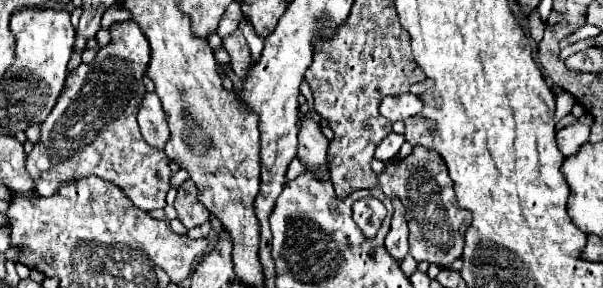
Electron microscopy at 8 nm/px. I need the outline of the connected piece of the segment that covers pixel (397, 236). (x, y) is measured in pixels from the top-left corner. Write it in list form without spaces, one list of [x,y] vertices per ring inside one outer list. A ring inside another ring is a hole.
[[[392,198],[394,206],[394,216],[392,216],[392,226],[386,236],[386,250],[390,252],[392,258],[402,262],[402,258],[408,254],[408,226],[404,220],[404,206],[400,200]]]

